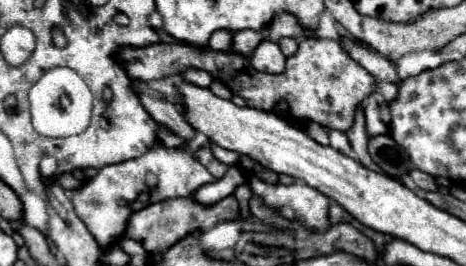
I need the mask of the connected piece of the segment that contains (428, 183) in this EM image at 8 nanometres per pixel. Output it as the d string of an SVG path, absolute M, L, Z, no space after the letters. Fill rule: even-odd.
M414 169L414 171L410 171L410 177L412 177L412 181L414 181L422 191L438 191L438 185L436 185L436 181L434 181L432 175Z

